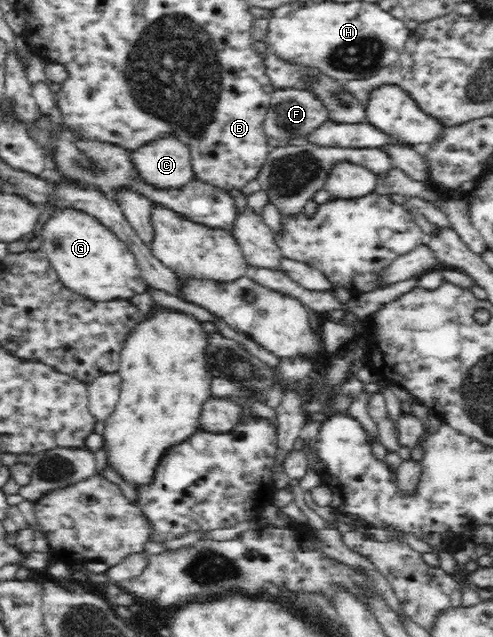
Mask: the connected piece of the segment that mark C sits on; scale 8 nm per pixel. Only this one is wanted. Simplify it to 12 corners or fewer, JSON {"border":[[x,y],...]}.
{"border":[[166,138],[129,151],[155,189],[196,179],[187,145]]}

